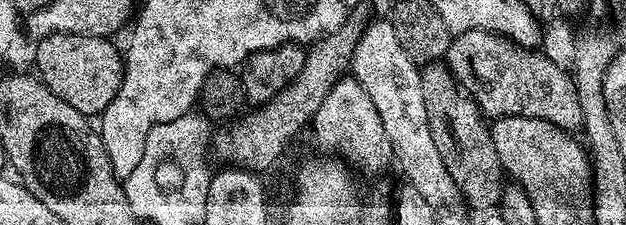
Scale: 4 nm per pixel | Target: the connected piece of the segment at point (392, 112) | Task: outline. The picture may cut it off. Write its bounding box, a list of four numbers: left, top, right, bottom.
[349,17,459,208]

